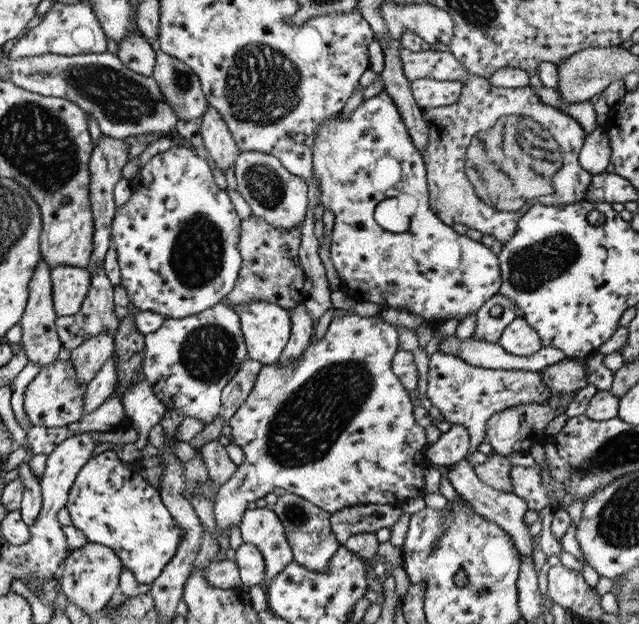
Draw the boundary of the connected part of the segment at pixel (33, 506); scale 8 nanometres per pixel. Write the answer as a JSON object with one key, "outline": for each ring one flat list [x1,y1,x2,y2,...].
{"outline":[[27,460,21,462,17,469,19,470,19,476,17,477,22,479,25,484,19,512,22,520,28,526,32,526,36,522,37,516,40,515,40,509,42,509,41,484,38,477,36,477,37,475,29,467]]}

